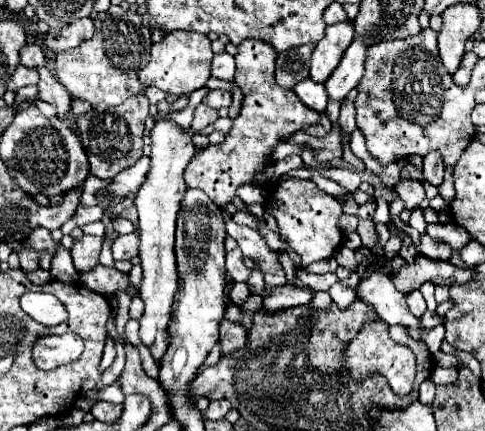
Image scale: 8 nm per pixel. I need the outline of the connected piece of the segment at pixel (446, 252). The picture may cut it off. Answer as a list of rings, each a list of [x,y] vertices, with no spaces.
[[[423,233],[421,235],[421,243],[419,243],[419,253],[429,257],[429,259],[441,259],[441,261],[449,261],[451,255],[451,247],[449,243],[441,241],[441,239],[433,239],[431,235]]]

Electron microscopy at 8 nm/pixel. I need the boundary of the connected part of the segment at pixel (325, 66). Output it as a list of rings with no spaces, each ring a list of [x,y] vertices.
[[[347,21],[329,25],[325,29],[325,37],[315,45],[311,53],[311,79],[317,83],[325,83],[333,69],[339,65],[345,49],[353,41],[353,25]]]

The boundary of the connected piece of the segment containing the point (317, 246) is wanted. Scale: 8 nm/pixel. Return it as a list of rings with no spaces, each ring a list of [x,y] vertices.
[[[299,179],[279,181],[277,189],[273,189],[271,199],[267,201],[267,209],[277,219],[277,227],[281,237],[285,237],[285,243],[289,243],[289,247],[301,257],[301,263],[313,263],[335,255],[343,237],[337,225],[337,217],[341,215],[341,203],[321,191],[315,183]]]

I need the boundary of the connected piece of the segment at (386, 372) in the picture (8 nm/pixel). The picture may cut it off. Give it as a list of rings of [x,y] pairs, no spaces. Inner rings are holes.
[[[385,321],[365,323],[365,327],[351,341],[351,345],[349,345],[347,353],[345,353],[345,365],[349,367],[349,373],[355,379],[361,379],[361,377],[367,377],[367,375],[373,375],[373,373],[379,373],[379,375],[387,377],[391,389],[397,395],[407,395],[411,391],[411,387],[413,387],[413,379],[415,379],[415,355],[413,355],[413,351],[409,351],[409,347],[397,345],[389,337]]]

